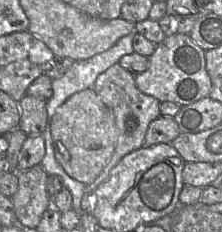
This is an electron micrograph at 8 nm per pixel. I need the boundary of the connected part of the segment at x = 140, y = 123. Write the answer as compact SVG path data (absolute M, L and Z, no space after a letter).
M119 63L101 73L96 79L93 89L114 114L118 129L118 140L111 159L95 181L87 185L87 191L96 190L109 177L110 171L125 155L143 146L149 124L160 116L159 105L161 103L156 98L142 93L136 86L135 76Z

